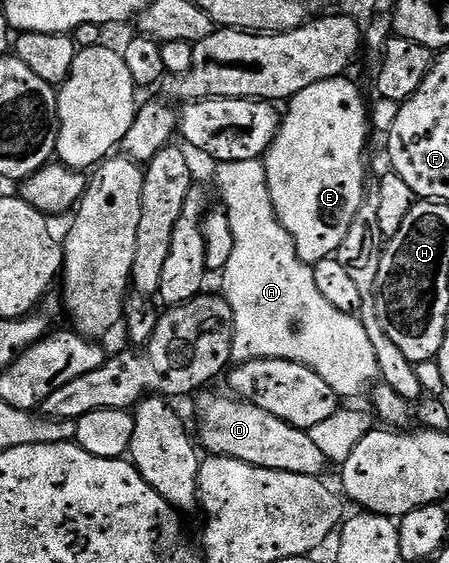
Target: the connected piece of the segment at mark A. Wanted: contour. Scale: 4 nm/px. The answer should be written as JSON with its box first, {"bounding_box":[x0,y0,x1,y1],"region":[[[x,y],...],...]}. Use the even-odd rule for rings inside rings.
{"bounding_box":[214,159,378,398],"region":[[[261,159],[249,160],[248,162],[224,162],[215,167],[214,184],[218,187],[218,192],[222,195],[221,207],[230,224],[232,232],[232,256],[228,259],[226,268],[220,272],[222,277],[222,288],[220,288],[221,295],[226,297],[228,306],[234,315],[234,345],[232,346],[231,361],[238,364],[247,364],[249,360],[295,360],[298,364],[308,366],[320,376],[328,384],[332,386],[332,390],[339,398],[346,398],[346,396],[358,396],[361,392],[369,393],[375,387],[378,376],[378,348],[368,338],[368,330],[364,330],[361,319],[357,315],[349,316],[340,310],[336,310],[334,306],[329,305],[328,301],[322,297],[320,290],[316,290],[316,278],[314,277],[314,270],[311,265],[305,264],[304,261],[296,254],[294,240],[284,226],[278,221],[278,215],[274,213],[274,207],[270,202],[270,195],[268,194],[268,178],[266,177],[266,166]]]}

